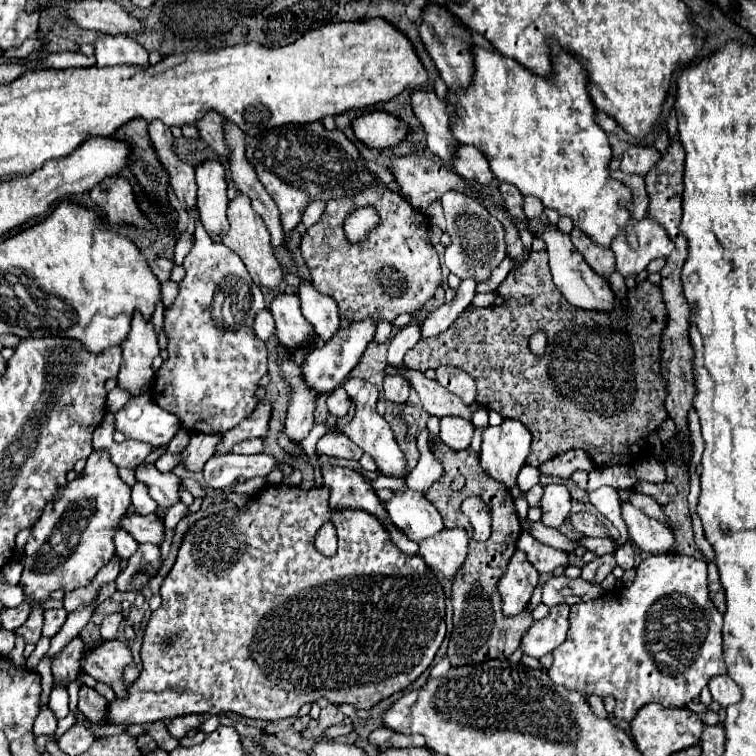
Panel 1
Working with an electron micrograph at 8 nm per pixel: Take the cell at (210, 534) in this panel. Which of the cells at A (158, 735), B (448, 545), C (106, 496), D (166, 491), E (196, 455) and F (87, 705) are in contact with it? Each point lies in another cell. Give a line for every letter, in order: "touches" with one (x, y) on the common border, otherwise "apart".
A: touches (156, 720)
B: touches (428, 564)
C: apart
D: apart
E: apart
F: touches (107, 712)

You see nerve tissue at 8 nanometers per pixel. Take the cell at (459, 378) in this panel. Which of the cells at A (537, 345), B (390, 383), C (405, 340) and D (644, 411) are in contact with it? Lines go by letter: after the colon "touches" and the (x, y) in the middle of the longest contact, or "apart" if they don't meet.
A: apart
B: apart
C: apart
D: touches (467, 372)

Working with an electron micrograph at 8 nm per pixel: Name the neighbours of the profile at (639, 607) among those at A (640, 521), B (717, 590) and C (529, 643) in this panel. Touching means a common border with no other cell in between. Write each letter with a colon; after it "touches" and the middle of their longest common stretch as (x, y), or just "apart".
A: touches (660, 552)
B: touches (709, 593)
C: touches (566, 632)

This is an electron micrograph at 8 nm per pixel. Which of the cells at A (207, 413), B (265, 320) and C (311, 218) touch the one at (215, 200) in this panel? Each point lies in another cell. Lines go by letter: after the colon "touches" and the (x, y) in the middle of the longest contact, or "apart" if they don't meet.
A: touches (208, 232)
B: apart
C: apart

